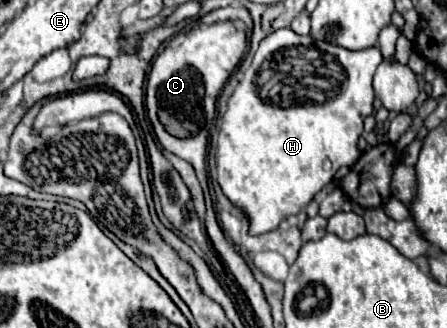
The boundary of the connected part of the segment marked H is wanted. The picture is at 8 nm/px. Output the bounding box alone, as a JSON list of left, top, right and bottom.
[216,28,382,236]

